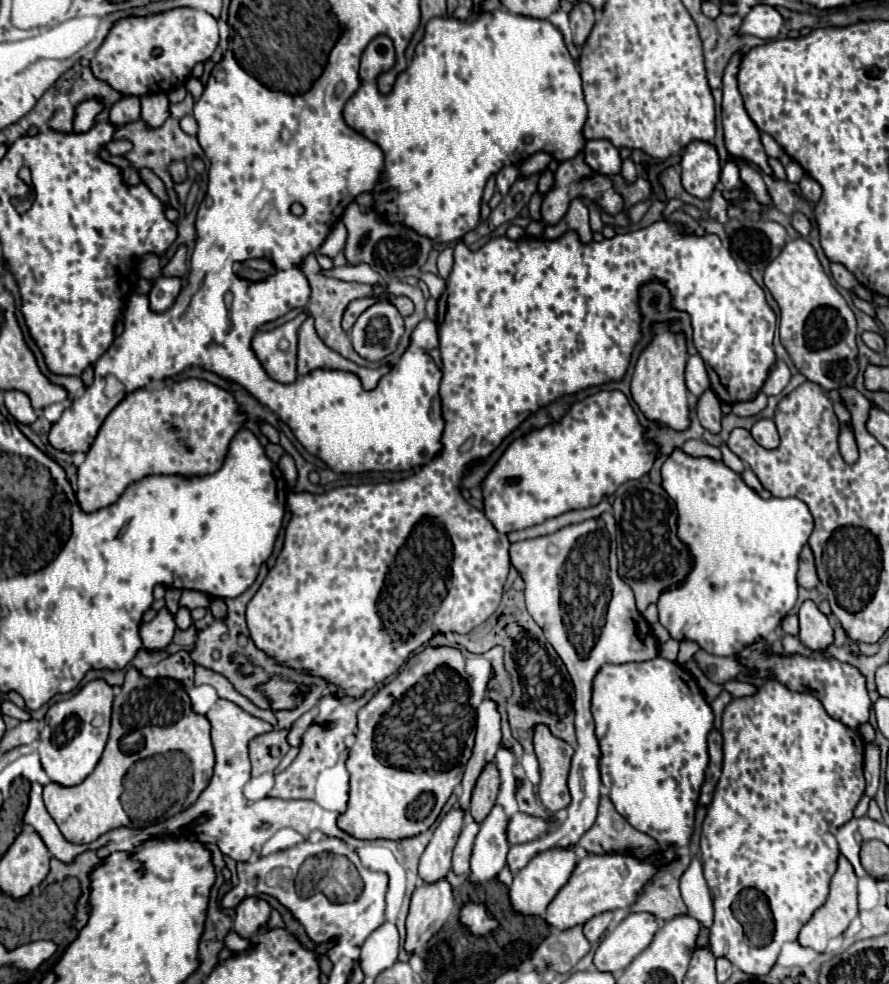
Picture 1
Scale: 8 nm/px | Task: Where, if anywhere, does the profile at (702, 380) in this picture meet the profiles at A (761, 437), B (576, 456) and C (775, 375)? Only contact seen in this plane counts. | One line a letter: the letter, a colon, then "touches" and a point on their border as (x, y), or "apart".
A: apart
B: apart
C: apart

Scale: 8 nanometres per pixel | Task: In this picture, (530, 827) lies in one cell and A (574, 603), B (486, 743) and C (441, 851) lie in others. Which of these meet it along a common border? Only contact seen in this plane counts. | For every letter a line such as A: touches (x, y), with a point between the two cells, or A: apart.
A: touches (538, 836)
B: apart
C: apart

